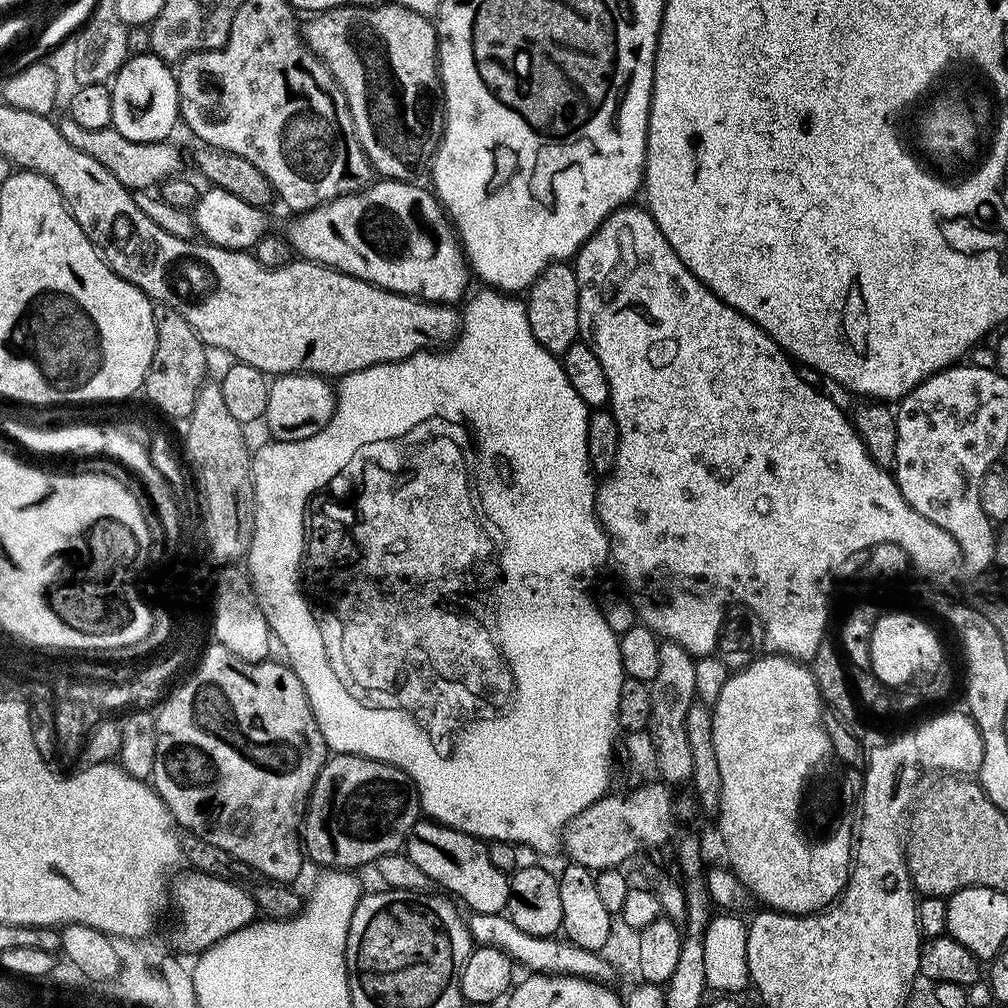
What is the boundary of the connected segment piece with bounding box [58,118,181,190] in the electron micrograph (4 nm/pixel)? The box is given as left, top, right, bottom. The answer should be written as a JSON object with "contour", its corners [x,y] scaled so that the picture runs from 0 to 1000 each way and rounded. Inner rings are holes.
{"contour":[[[63,117],[59,120],[60,132],[69,141],[69,145],[77,145],[81,153],[89,153],[100,165],[105,165],[117,181],[121,181],[129,188],[151,188],[163,182],[164,179],[176,174],[179,167],[179,151],[171,141],[129,141],[117,133],[110,125],[101,128],[85,128],[75,120]]]}

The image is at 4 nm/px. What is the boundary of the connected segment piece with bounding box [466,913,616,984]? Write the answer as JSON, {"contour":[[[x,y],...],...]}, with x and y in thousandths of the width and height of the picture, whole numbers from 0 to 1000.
{"contour":[[[467,906],[463,912],[464,924],[469,934],[479,939],[488,939],[498,942],[513,957],[520,957],[530,966],[571,968],[585,972],[588,975],[606,975],[610,965],[601,953],[597,952],[594,945],[581,943],[571,937],[551,930],[538,930],[522,927],[514,919],[510,919],[499,906],[478,907]]]}

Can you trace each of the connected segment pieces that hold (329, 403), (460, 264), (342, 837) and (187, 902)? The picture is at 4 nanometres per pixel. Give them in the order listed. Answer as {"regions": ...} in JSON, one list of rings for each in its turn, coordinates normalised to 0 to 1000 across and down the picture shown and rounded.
{"regions":[[[[293,369],[283,373],[275,373],[266,382],[264,407],[261,420],[266,421],[266,429],[271,438],[283,440],[296,438],[300,435],[308,435],[315,431],[327,419],[333,409],[333,391],[322,374],[309,373],[303,369]]],[[[377,177],[357,190],[349,190],[345,194],[327,199],[326,202],[309,206],[307,210],[291,217],[294,219],[284,230],[289,249],[311,262],[322,262],[325,266],[342,270],[356,278],[374,282],[384,290],[409,294],[410,297],[421,298],[424,302],[455,303],[461,297],[460,289],[464,286],[464,278],[466,279],[464,261],[446,229],[445,219],[432,193],[424,186],[413,186],[417,185],[404,179]]],[[[338,746],[336,748],[326,749],[325,753],[322,754],[319,764],[315,768],[313,775],[310,780],[308,787],[308,802],[313,805],[313,810],[317,813],[321,813],[321,825],[325,828],[325,837],[329,840],[329,845],[313,845],[311,849],[308,849],[313,857],[321,857],[322,862],[325,863],[357,863],[360,857],[365,859],[372,858],[373,853],[379,851],[380,848],[387,848],[389,846],[396,846],[398,842],[402,840],[403,834],[407,826],[409,825],[410,819],[413,818],[414,813],[418,813],[419,807],[417,805],[417,791],[413,788],[413,783],[409,777],[408,772],[399,764],[395,764],[390,758],[384,758],[378,754],[368,754],[362,750],[352,750],[346,746]]],[[[187,863],[187,866],[184,869],[176,868],[173,873],[173,881],[175,877],[175,913],[179,918],[175,921],[175,937],[180,940],[183,944],[190,944],[189,946],[197,946],[205,942],[208,938],[212,938],[217,935],[220,931],[224,931],[228,928],[232,923],[240,923],[245,917],[251,916],[255,912],[256,902],[254,900],[254,894],[251,893],[249,886],[247,884],[241,885],[239,878],[237,876],[221,873],[220,871],[212,871],[211,869],[205,869],[204,867],[200,867],[199,865],[195,865],[193,863]]]]}

